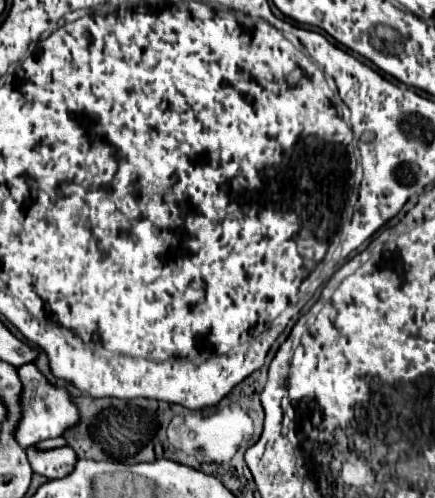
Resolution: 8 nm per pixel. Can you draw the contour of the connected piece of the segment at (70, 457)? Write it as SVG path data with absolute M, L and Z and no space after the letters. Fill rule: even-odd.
M28 446L26 456L30 460L32 470L50 480L62 478L66 472L70 472L70 468L74 468L74 462L76 462L76 452L70 446L52 448L52 450L40 450L40 448Z

